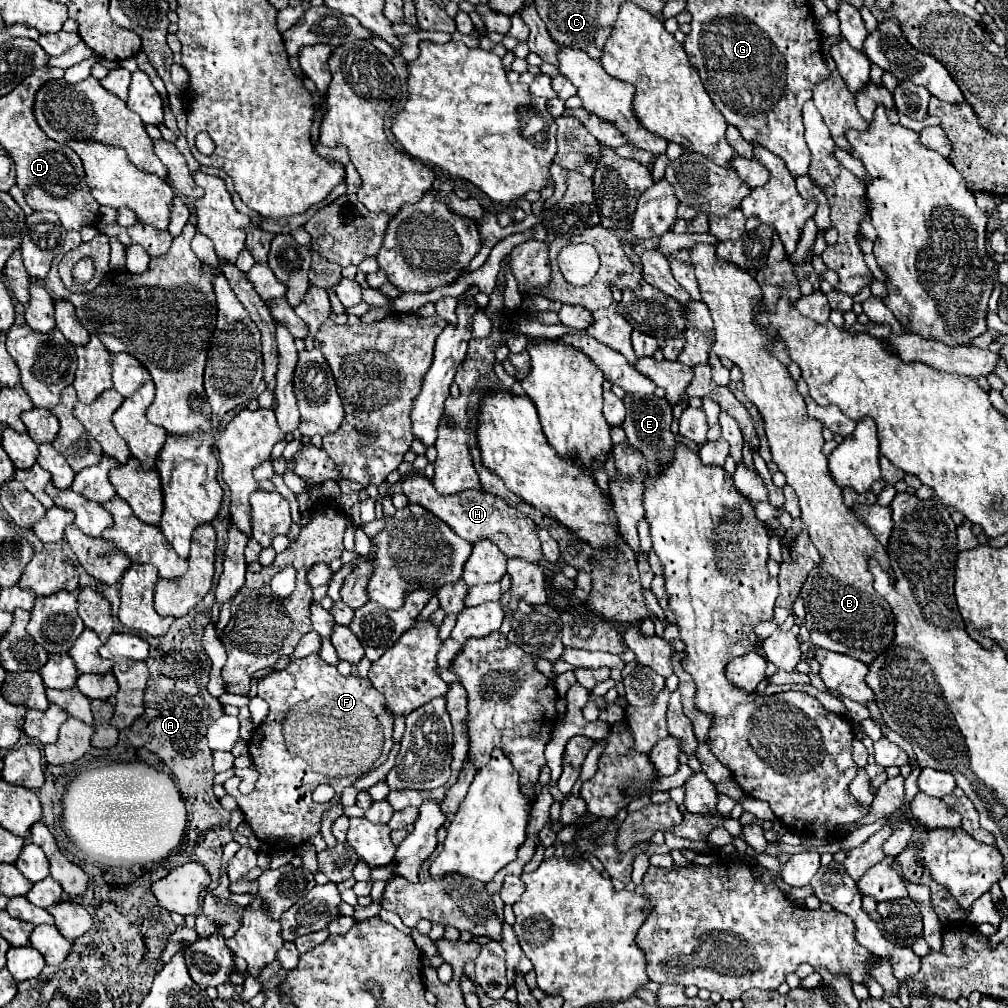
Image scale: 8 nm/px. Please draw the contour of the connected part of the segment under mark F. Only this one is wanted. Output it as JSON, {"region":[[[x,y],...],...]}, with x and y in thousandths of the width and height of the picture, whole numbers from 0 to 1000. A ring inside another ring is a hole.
{"region":[[[316,649],[291,655],[283,665],[263,671],[255,679],[255,690],[267,698],[265,712],[253,722],[247,734],[247,748],[257,772],[247,788],[239,788],[237,770],[227,772],[223,776],[223,784],[235,794],[243,815],[251,821],[259,835],[281,833],[289,839],[299,839],[316,825],[320,806],[338,796],[340,782],[350,780],[360,768],[374,764],[384,754],[390,740],[390,708],[386,708],[382,702],[382,690],[370,683],[366,673],[356,673],[350,669],[342,673]],[[316,778],[330,780],[332,792],[326,798],[313,798],[309,794],[309,788]]]}

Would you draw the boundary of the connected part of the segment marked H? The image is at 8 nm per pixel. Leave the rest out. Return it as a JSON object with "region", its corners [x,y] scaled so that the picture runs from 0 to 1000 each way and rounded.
{"region":[[[408,468],[408,470],[400,472],[398,486],[406,494],[408,500],[416,500],[416,502],[424,504],[428,510],[432,510],[436,516],[445,520],[457,534],[465,536],[467,540],[471,540],[475,534],[483,532],[495,542],[495,546],[503,554],[513,552],[513,554],[525,556],[525,558],[533,558],[537,554],[537,542],[535,542],[535,534],[531,528],[529,516],[519,512],[515,506],[507,504],[495,492],[489,492],[479,486],[461,486],[459,492],[453,492],[453,490],[438,492],[430,484],[430,478],[418,468]]]}

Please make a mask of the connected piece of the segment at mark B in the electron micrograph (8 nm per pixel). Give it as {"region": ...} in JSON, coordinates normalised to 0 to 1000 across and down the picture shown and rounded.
{"region":[[[689,242],[684,246],[684,256],[695,284],[695,296],[703,304],[709,319],[707,349],[713,355],[723,355],[735,365],[737,389],[757,413],[767,458],[781,472],[781,480],[791,488],[795,516],[803,526],[805,538],[814,550],[814,558],[807,563],[807,567],[803,567],[795,583],[795,593],[799,595],[801,605],[799,619],[803,623],[805,637],[864,659],[864,655],[870,653],[888,631],[886,607],[878,593],[868,587],[866,571],[860,565],[860,556],[868,555],[885,570],[880,547],[862,528],[862,524],[836,500],[834,486],[826,480],[820,452],[814,448],[818,438],[814,433],[816,421],[801,411],[797,393],[791,389],[789,377],[783,373],[781,363],[759,349],[763,339],[747,321],[749,310],[745,298],[755,296],[755,286],[749,276],[729,262],[711,258],[709,244],[705,242]]]}

